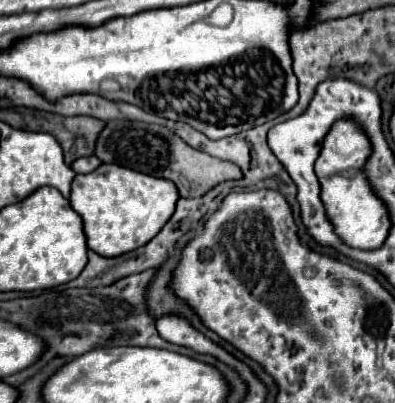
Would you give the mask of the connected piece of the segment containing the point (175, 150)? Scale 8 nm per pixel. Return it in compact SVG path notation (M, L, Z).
M120 119L108 121L104 131L98 137L96 157L102 163L116 163L152 177L168 179L176 183L180 197L186 197L186 199L202 197L222 181L234 181L244 177L238 165L192 149L176 133L172 133L170 129L162 125L150 125L140 121L120 121Z

